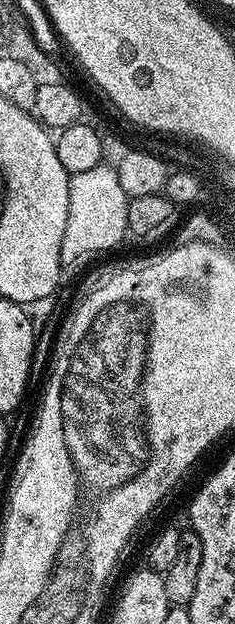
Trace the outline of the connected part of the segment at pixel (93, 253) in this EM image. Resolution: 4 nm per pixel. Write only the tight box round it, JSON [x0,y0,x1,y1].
[61,164,129,272]

